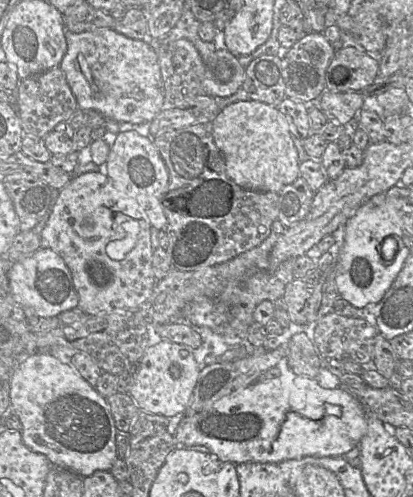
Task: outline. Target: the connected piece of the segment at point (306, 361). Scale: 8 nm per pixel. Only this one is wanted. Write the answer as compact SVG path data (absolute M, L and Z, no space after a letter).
M310 331L297 333L290 338L286 357L295 374L314 378L323 388L335 389L343 385L338 377L324 366L324 358L316 350Z

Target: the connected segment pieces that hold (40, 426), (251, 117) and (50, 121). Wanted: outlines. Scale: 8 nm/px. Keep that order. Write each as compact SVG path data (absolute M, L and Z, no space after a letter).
M35 352L28 356L24 361L19 363L11 373L10 386L10 411L15 413L21 421L22 439L25 445L34 452L45 455L52 466L72 471L82 478L88 477L97 471L110 471L116 455L116 425L110 411L106 398L101 396L95 387L91 386L69 363L60 361L57 357L49 352Z
M238 101L221 109L213 122L214 139L220 150L228 176L248 190L279 193L281 189L300 176L297 147L290 132L289 123L278 107L255 101Z
M61 66L21 79L17 87L18 114L25 135L45 139L61 122L71 119L78 104Z

